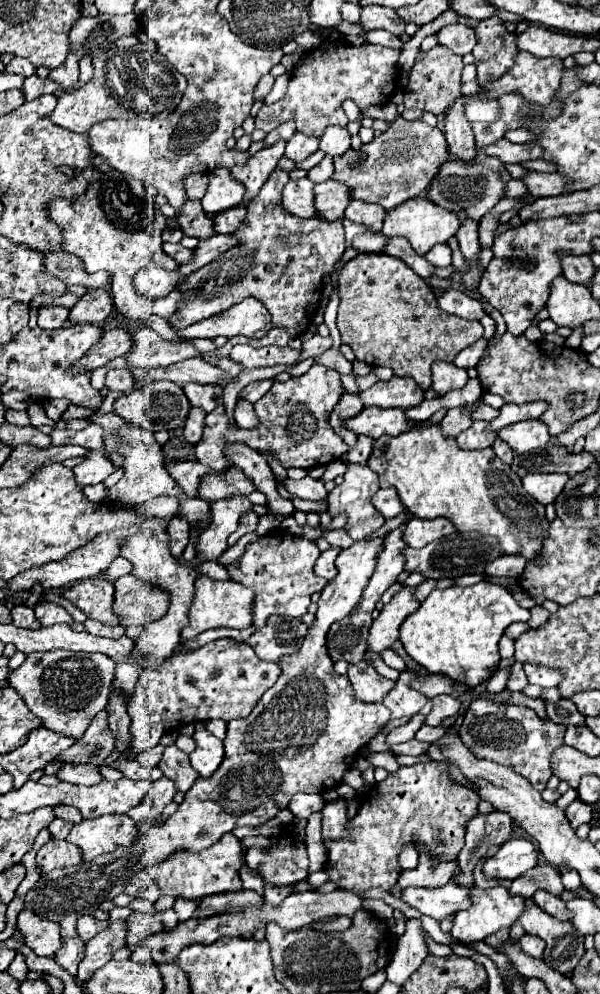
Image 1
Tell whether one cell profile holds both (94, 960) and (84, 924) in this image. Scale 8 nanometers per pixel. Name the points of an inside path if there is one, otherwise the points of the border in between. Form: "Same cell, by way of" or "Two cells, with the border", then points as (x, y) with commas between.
Two cells, with the border (86, 942), (89, 942), (93, 937), (95, 937), (97, 933), (105, 931), (105, 929), (109, 927), (110, 921)

